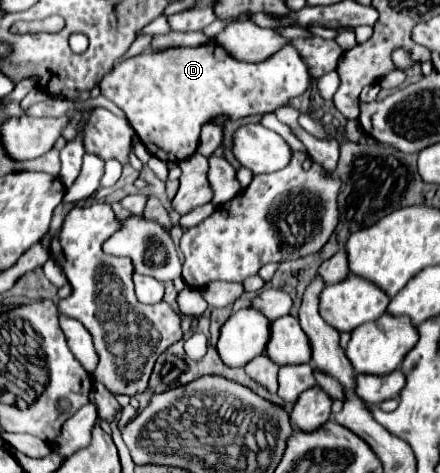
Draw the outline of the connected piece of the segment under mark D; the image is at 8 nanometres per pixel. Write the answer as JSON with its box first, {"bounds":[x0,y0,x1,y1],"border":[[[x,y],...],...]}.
{"bounds":[100,44,308,162],"border":[[[206,44],[196,48],[170,48],[158,54],[140,54],[118,62],[100,82],[102,94],[112,100],[124,114],[128,124],[134,128],[148,152],[166,162],[180,162],[196,152],[200,128],[210,118],[226,114],[230,120],[238,120],[252,114],[274,112],[278,106],[286,104],[290,98],[304,94],[308,88],[308,68],[294,46],[286,46],[272,54],[268,60],[258,64],[238,62],[226,54],[218,44]]]}

